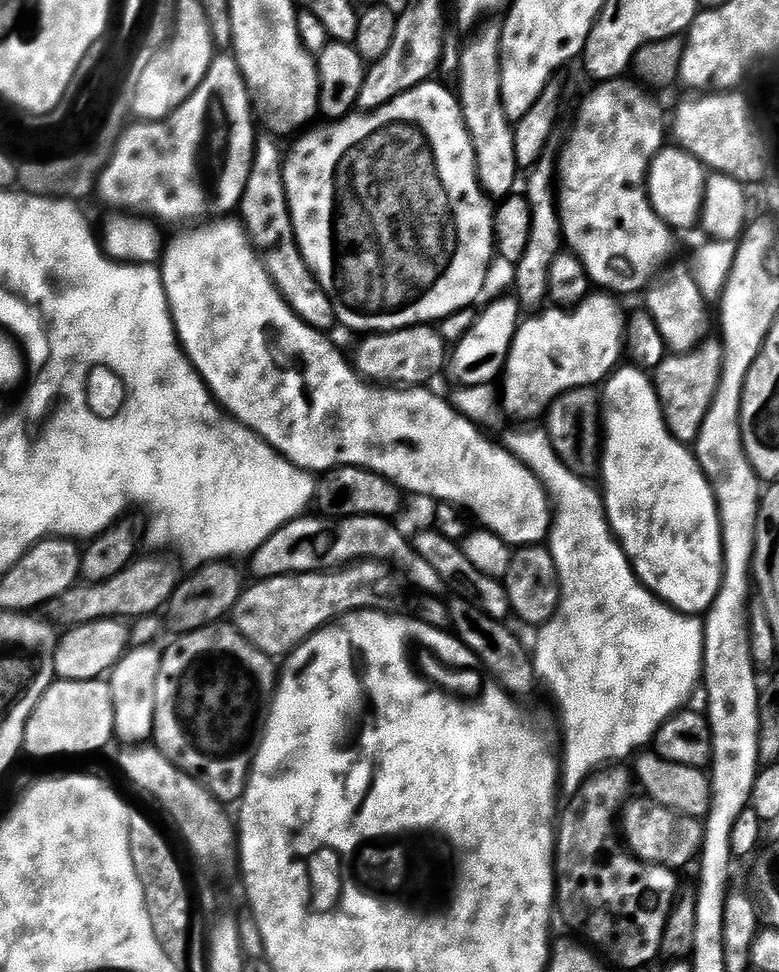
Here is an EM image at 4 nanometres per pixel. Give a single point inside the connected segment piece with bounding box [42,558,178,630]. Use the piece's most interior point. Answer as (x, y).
(145, 586)

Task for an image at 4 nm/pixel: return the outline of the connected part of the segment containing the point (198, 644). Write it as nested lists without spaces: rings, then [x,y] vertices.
[[[223,623],[186,632],[175,639],[168,652],[166,648],[160,657],[152,727],[155,747],[175,768],[180,768],[207,788],[221,804],[235,805],[244,798],[248,776],[252,773],[256,752],[260,749],[261,733],[258,730],[268,723],[272,697],[276,694],[278,683],[277,661],[255,648],[241,632]]]

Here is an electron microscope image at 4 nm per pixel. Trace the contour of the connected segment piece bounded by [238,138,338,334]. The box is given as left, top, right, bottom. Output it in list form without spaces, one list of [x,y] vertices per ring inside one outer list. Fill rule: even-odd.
[[[257,139],[256,155],[252,157],[252,173],[246,182],[244,197],[240,200],[238,209],[243,223],[257,249],[263,253],[262,259],[266,270],[272,276],[276,289],[284,295],[284,300],[295,310],[296,317],[316,328],[319,332],[328,334],[338,324],[332,299],[322,290],[316,280],[316,275],[306,266],[296,244],[294,226],[288,209],[288,199],[284,189],[284,162],[282,148],[275,144],[275,139]]]

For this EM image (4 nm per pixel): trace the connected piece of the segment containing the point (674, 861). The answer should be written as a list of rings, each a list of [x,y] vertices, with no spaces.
[[[647,798],[633,799],[625,807],[622,813],[622,834],[626,839],[627,847],[632,855],[640,857],[645,864],[658,864],[661,868],[671,868],[681,870],[688,863],[695,861],[699,857],[700,850],[704,846],[704,824],[694,816],[679,816],[674,810],[670,810],[661,804],[655,804],[654,801]]]

